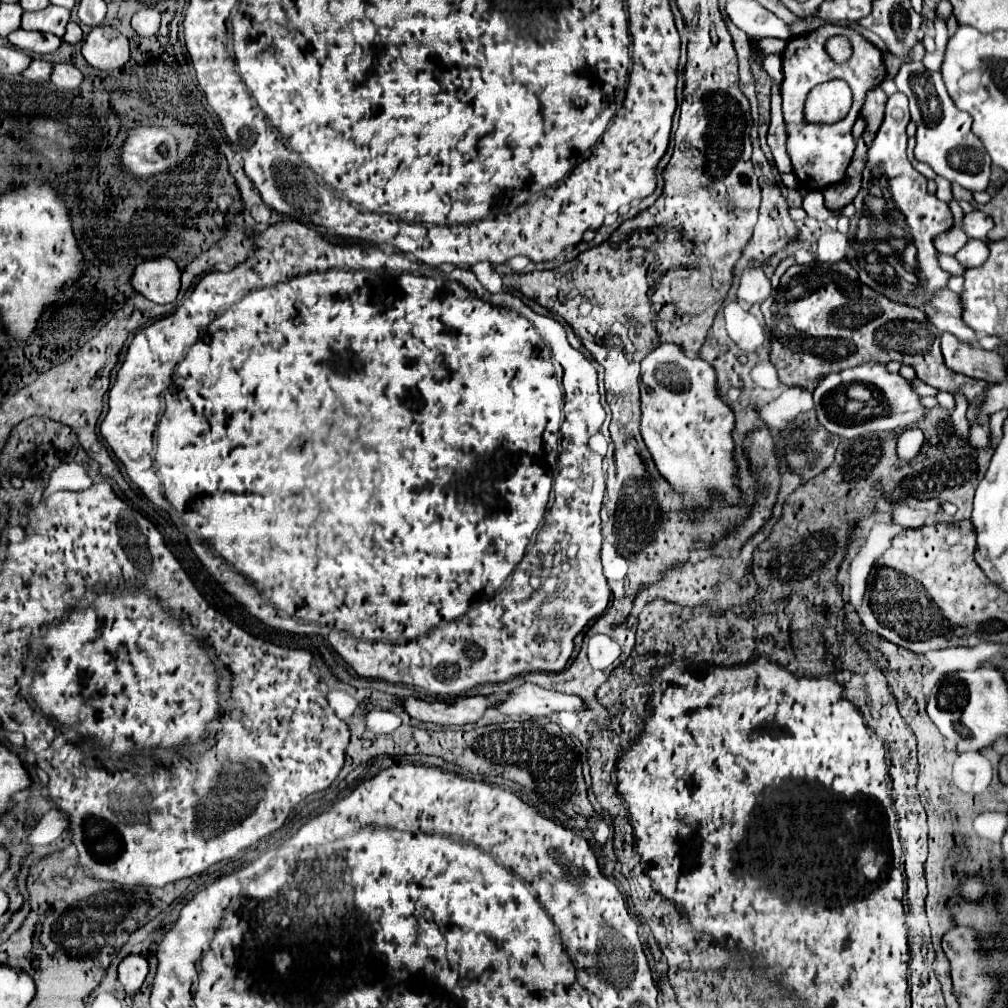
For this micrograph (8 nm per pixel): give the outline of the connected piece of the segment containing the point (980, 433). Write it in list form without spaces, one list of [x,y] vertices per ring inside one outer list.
[[[973,424],[971,432],[969,432],[969,446],[975,450],[985,450],[991,446],[991,436],[989,436],[989,428],[981,426],[981,424]]]

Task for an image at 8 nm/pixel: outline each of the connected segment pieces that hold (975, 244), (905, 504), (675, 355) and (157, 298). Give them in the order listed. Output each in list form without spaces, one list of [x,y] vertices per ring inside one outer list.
[[[969,240],[957,254],[955,258],[959,260],[959,264],[963,268],[975,268],[979,264],[983,264],[989,256],[989,248],[983,240]]]
[[[899,498],[891,506],[893,522],[903,528],[919,528],[923,526],[929,514],[939,512],[939,500],[917,500],[917,498]]]
[[[675,344],[657,346],[641,360],[641,436],[657,470],[683,496],[685,506],[707,506],[709,490],[723,492],[729,504],[737,504],[731,408],[719,398],[711,364],[685,356]]]
[[[167,256],[143,260],[135,268],[131,284],[139,294],[155,304],[171,304],[179,294],[181,270]]]

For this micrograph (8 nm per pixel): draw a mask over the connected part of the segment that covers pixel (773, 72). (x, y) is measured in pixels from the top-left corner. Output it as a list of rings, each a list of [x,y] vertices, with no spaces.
[[[767,56],[767,60],[763,60],[763,68],[767,70],[767,74],[771,76],[771,80],[773,80],[775,84],[781,84],[781,80],[783,80],[781,56]]]

